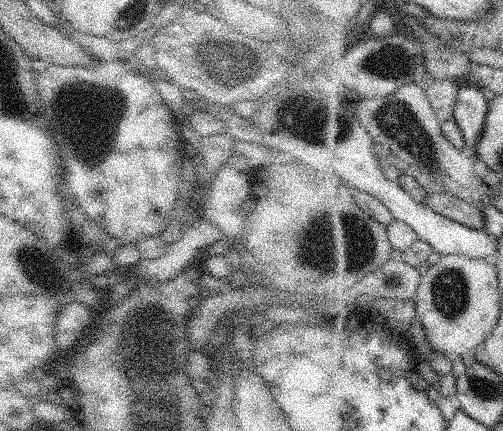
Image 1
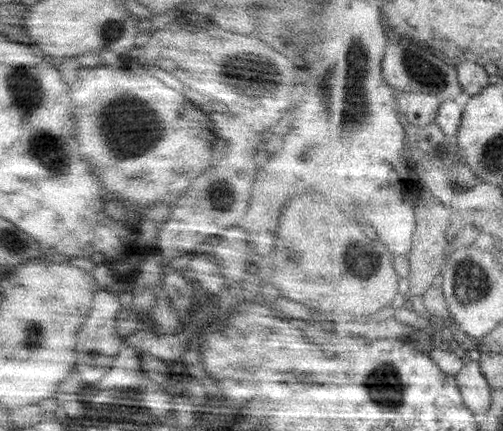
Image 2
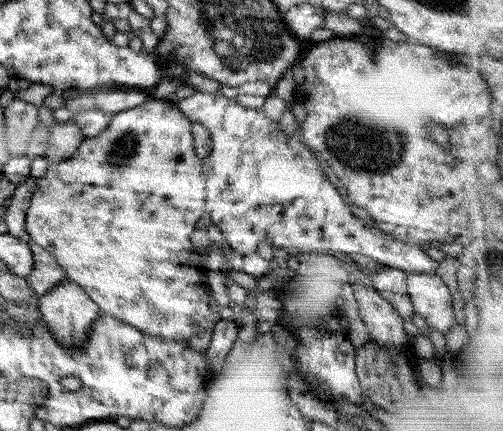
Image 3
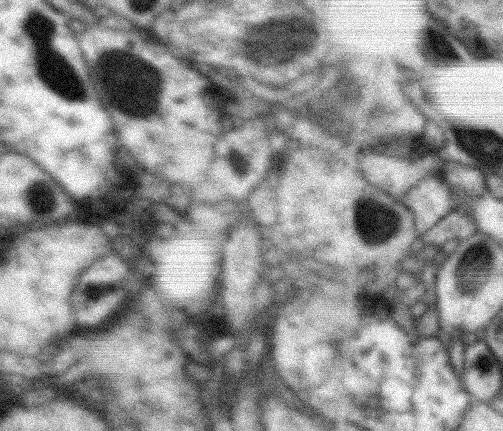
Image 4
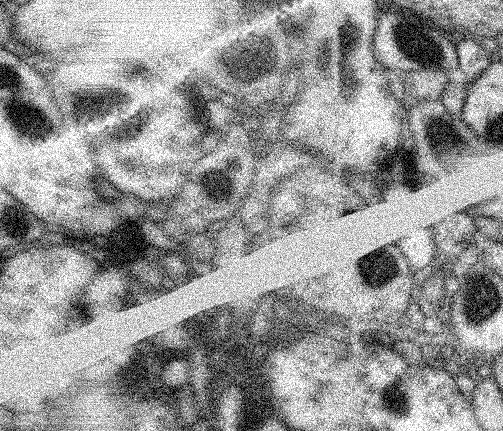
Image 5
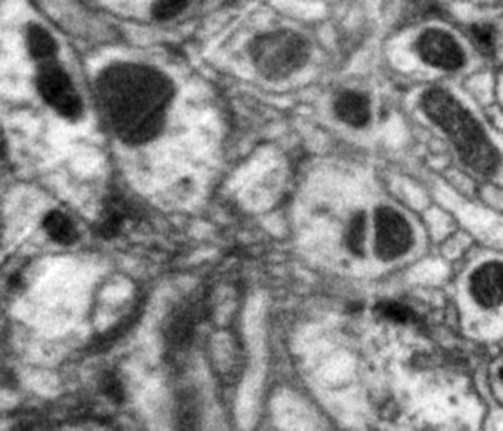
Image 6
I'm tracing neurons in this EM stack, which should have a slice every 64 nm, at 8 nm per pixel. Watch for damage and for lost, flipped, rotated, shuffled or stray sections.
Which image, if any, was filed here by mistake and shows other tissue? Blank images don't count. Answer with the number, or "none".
3

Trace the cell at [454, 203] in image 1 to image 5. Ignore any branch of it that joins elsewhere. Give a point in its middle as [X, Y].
[494, 229]

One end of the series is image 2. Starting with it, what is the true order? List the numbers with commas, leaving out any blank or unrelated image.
2, 5, 4, 6, 1

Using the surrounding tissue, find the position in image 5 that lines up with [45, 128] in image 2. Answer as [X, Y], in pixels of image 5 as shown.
[39, 112]

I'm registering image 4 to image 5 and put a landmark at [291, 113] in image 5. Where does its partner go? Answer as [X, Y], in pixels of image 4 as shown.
[318, 99]

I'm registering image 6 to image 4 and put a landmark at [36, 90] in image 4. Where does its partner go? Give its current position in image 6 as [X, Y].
[44, 114]

